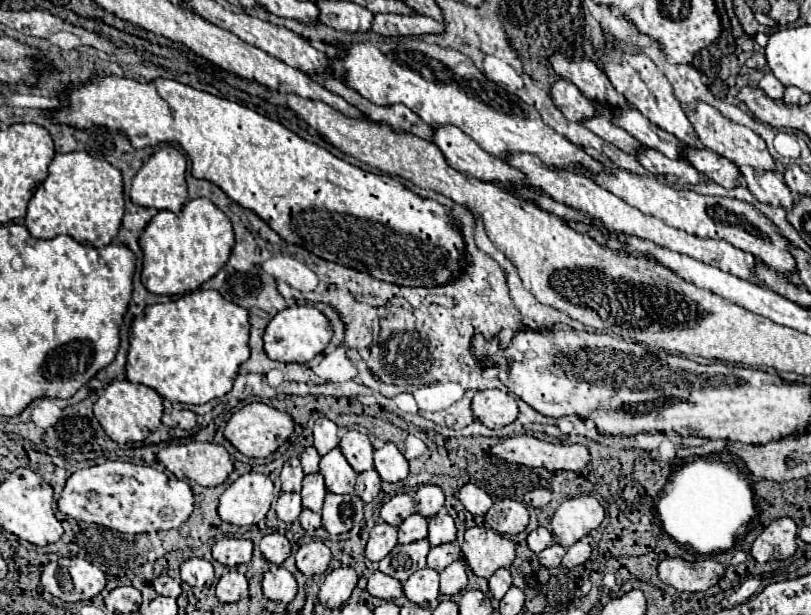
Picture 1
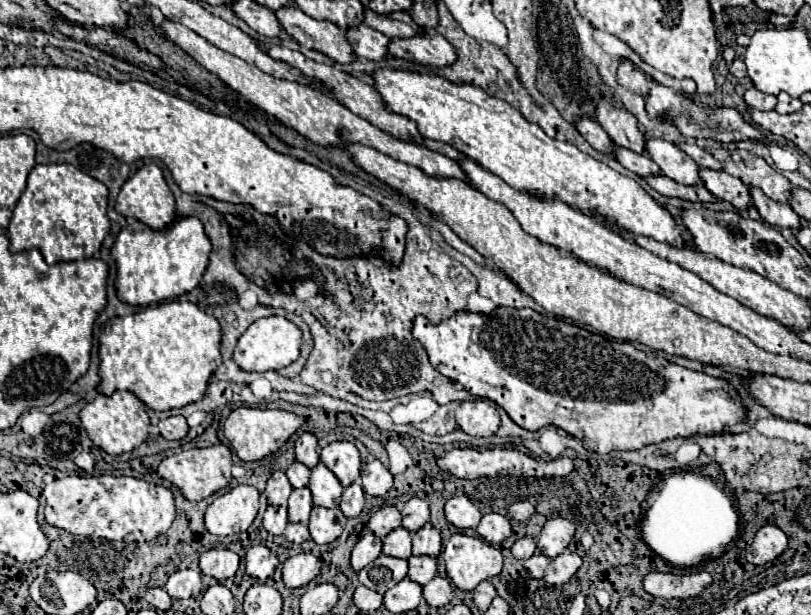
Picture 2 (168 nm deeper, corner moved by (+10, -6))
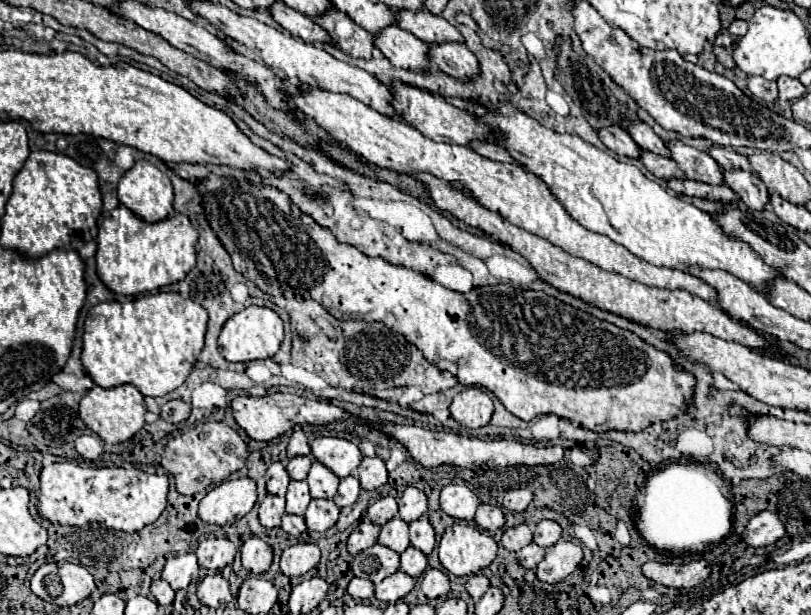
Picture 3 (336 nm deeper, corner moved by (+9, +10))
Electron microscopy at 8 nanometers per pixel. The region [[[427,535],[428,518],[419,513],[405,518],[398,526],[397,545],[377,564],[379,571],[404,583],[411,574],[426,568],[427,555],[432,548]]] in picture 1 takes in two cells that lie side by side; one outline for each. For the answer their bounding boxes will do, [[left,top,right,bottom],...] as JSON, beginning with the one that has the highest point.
[[398,513,428,544],[377,539,431,583]]

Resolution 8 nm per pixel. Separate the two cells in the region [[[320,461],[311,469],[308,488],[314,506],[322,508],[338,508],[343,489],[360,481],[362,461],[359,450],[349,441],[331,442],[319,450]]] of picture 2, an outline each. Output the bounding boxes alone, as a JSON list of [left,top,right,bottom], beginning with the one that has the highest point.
[[319,441,362,488],[308,461,344,508]]

